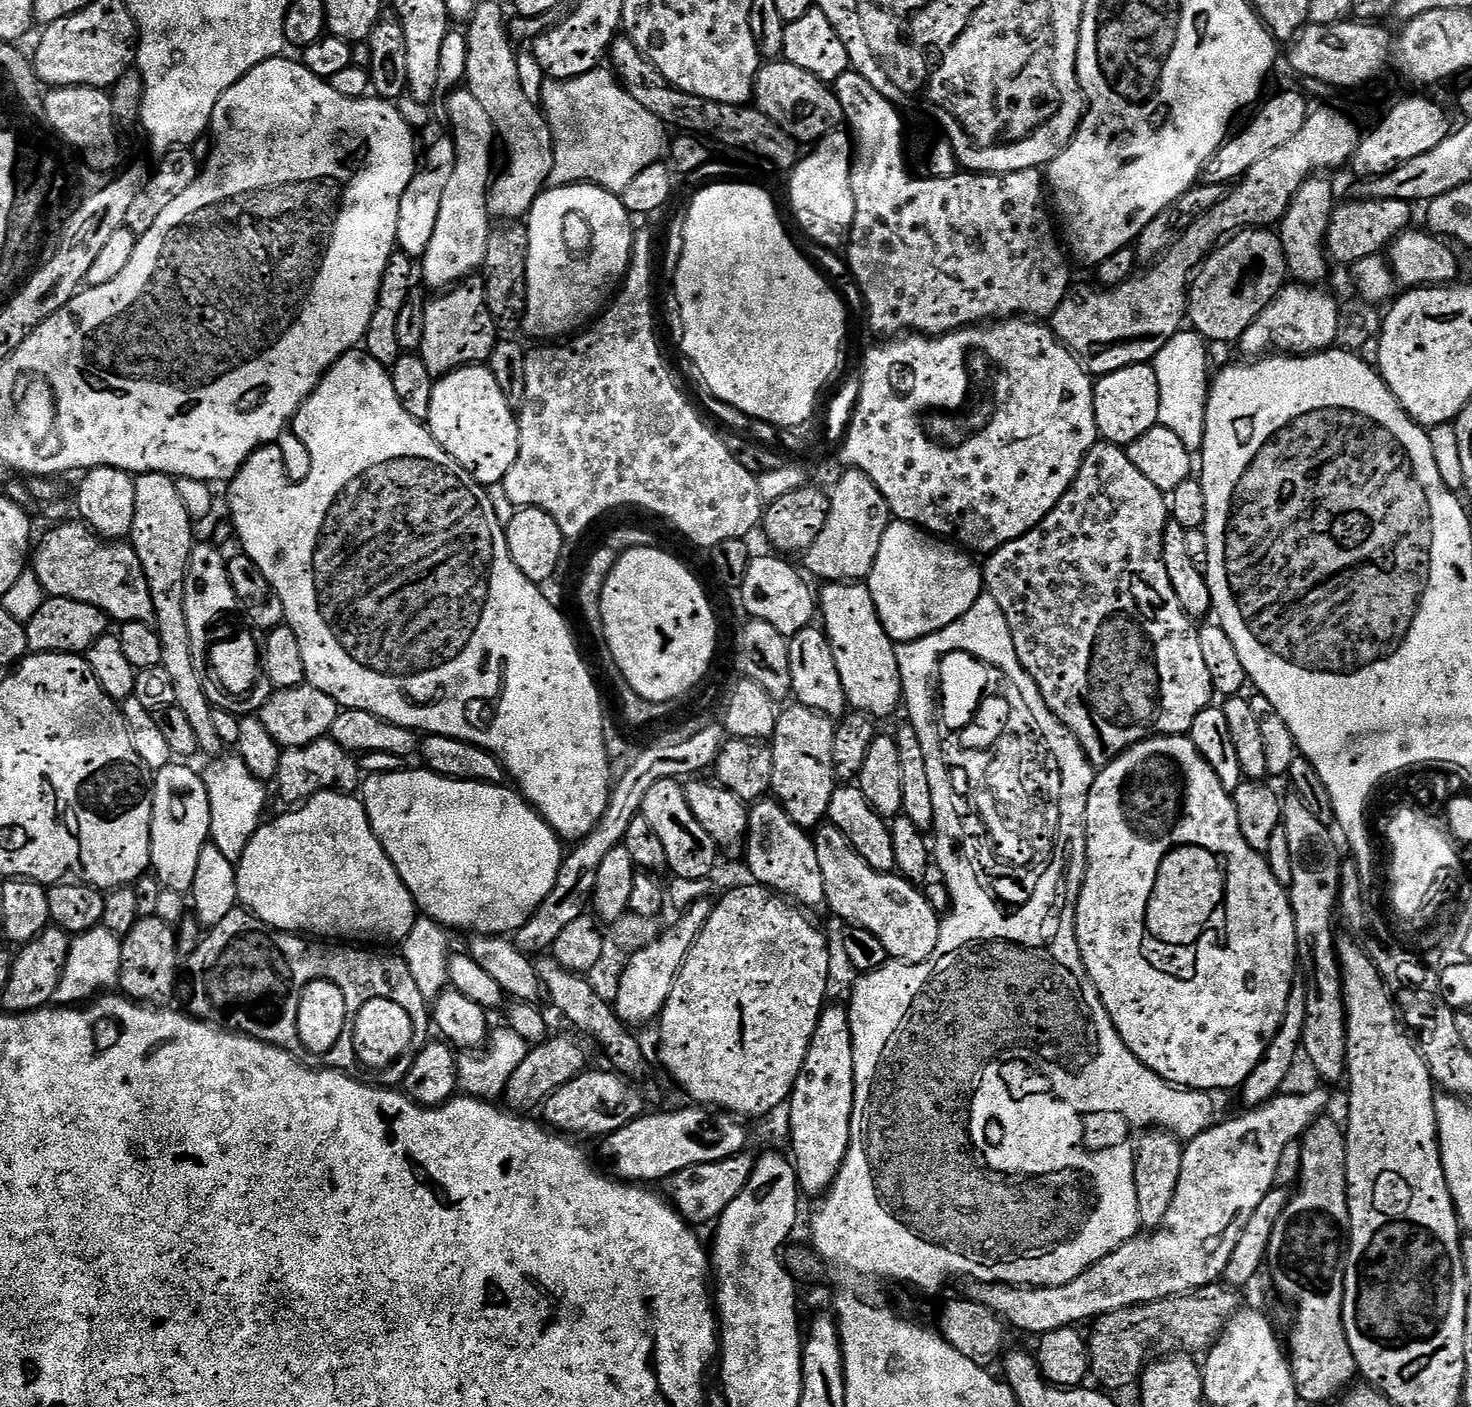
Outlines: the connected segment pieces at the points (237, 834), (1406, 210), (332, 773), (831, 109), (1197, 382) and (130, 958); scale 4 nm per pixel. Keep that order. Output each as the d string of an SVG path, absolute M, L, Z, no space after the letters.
M231 755L211 761L211 765L206 770L203 769L202 775L210 798L211 841L222 854L226 854L226 858L236 864L263 821L267 787L263 781L254 778L239 755Z
M1355 198L1349 204L1333 207L1326 251L1333 261L1354 266L1362 258L1380 256L1402 233L1409 231L1413 205L1406 200Z
M330 738L310 742L310 746L283 749L280 753L278 774L274 781L274 787L280 791L281 798L288 803L288 806L299 806L310 797L323 792L352 794L361 787L361 784L359 759L353 753L342 750L342 746L338 746L338 742Z
M768 62L756 75L754 104L766 118L786 130L801 145L808 146L821 140L828 132L835 132L844 124L842 106L835 91L825 81L814 78L810 70L787 62Z
M1184 328L1166 342L1152 361L1159 388L1159 427L1177 434L1188 452L1193 454L1203 449L1205 438L1205 410L1210 387L1206 347L1207 341L1200 333Z
M156 916L140 918L133 929L122 937L119 991L145 1006L163 1005L160 1003L175 988L177 991L178 965L181 960L177 929L171 924L162 922Z

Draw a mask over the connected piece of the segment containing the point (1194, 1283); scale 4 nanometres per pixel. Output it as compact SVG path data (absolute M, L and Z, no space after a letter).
M1320 1088L1313 1092L1304 1092L1301 1096L1277 1094L1262 1107L1244 1110L1241 1116L1236 1116L1225 1124L1213 1123L1211 1128L1199 1132L1194 1139L1187 1141L1182 1158L1182 1174L1178 1174L1174 1202L1170 1202L1166 1218L1151 1234L1137 1234L1126 1241L1118 1253L1119 1259L1124 1259L1124 1276L1132 1288L1108 1288L1110 1264L1108 1260L1099 1260L1097 1264L1078 1274L1078 1278L1062 1286L1030 1288L1019 1284L972 1282L966 1292L967 1299L994 1310L994 1314L998 1314L1015 1331L1017 1328L1020 1332L1033 1332L1033 1337L1039 1338L1054 1330L1083 1325L1083 1320L1092 1322L1107 1312L1152 1304L1155 1300L1166 1300L1170 1296L1183 1296L1207 1284L1217 1283L1227 1273L1234 1246L1238 1246L1250 1218L1254 1218L1254 1210L1258 1210L1258 1205L1262 1198L1266 1198L1270 1189L1277 1187L1276 1175L1280 1172L1280 1163L1284 1160L1288 1143L1292 1139L1295 1141L1303 1137L1304 1131L1311 1126L1313 1120L1327 1113L1324 1111L1328 1108L1328 1096L1323 1092L1325 1089Z

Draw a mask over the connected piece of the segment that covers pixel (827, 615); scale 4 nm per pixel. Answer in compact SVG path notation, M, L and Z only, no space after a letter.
M828 582L818 592L818 612L824 621L822 627L828 633L828 641L834 650L834 662L838 662L838 674L842 678L842 690L846 690L849 705L857 712L881 718L888 716L904 700L904 687L898 666L896 644L888 636L878 610L874 606L872 592L864 582Z

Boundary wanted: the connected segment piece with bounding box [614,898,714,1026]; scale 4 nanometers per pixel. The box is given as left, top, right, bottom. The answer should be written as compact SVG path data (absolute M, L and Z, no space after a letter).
M705 898L694 902L689 908L681 911L669 928L665 927L656 941L650 946L629 955L628 965L622 972L618 984L618 996L614 1003L618 1018L623 1024L637 1026L648 1024L659 1017L670 998L670 990L674 990L674 982L698 938L698 934L706 926L714 904L711 899Z

